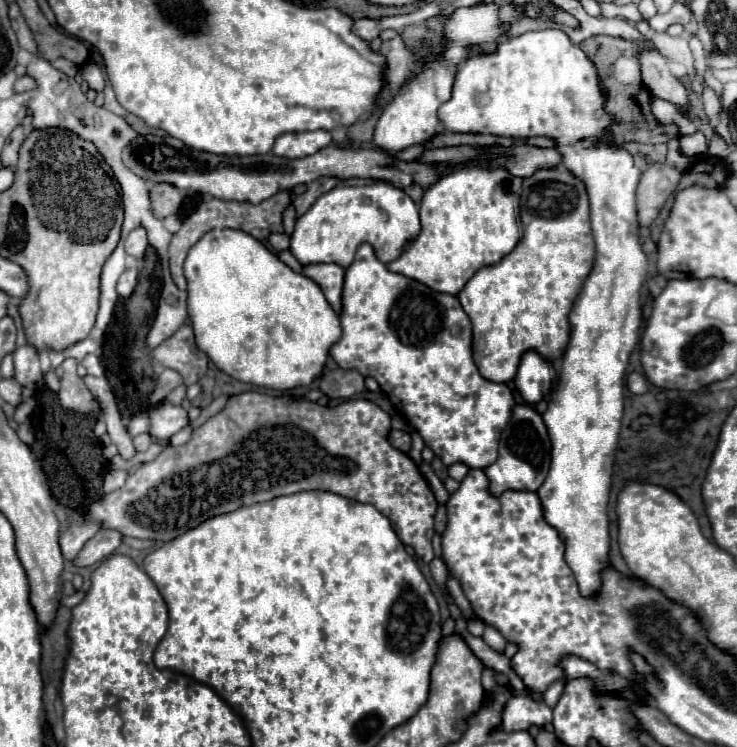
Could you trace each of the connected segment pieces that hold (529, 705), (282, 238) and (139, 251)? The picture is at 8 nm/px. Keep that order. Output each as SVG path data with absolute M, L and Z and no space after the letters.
M525 694L513 696L503 710L503 730L527 730L529 726L545 726L551 722L551 708L543 700L533 700Z
M281 232L281 234L271 234L269 238L269 244L273 246L273 250L285 250L285 248L289 248L289 236L285 234L285 232Z
M137 228L133 230L127 240L125 240L125 252L133 258L143 258L145 254L145 248L147 248L147 234L143 228Z

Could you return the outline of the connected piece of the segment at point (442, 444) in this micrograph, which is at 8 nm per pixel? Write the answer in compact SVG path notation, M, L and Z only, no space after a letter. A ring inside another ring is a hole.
M361 244L355 260L345 270L341 328L341 340L329 348L331 358L341 368L373 376L381 390L389 396L395 410L413 424L425 446L429 446L445 466L461 462L469 468L485 470L491 462L495 462L499 434L511 418L515 400L505 384L489 382L479 374L471 350L471 320L455 296L443 292L435 294L425 284L387 270L387 266L377 260L373 248L369 244ZM407 290L413 290L415 296L403 296Z

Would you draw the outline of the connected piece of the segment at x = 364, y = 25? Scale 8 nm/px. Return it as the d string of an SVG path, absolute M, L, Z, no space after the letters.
M361 18L361 20L355 20L353 34L357 34L359 38L363 38L363 40L369 42L369 40L373 40L373 38L379 36L379 26L371 18Z

